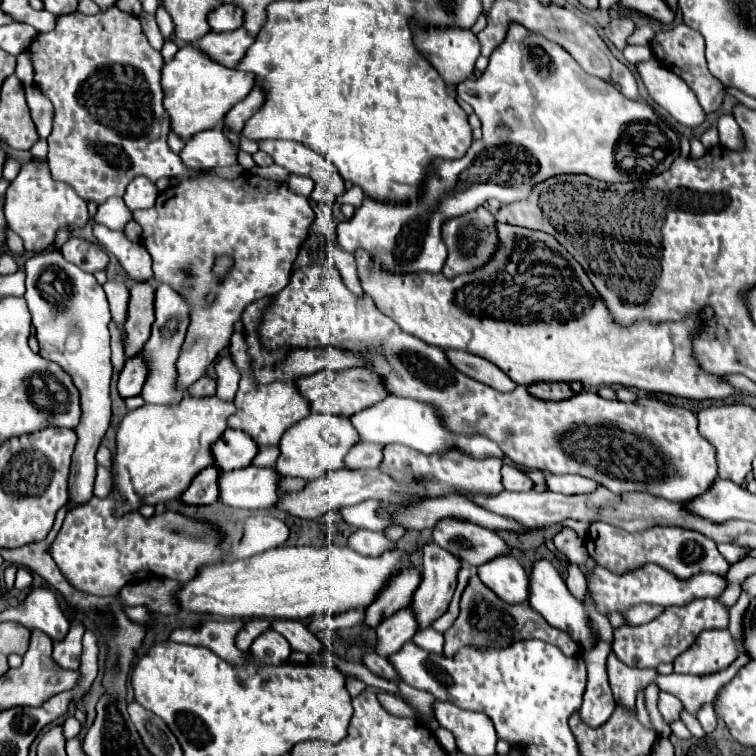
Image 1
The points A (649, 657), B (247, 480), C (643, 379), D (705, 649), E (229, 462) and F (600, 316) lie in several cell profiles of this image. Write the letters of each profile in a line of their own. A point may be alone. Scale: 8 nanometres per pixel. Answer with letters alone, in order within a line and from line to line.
A
B
C F
D
E

